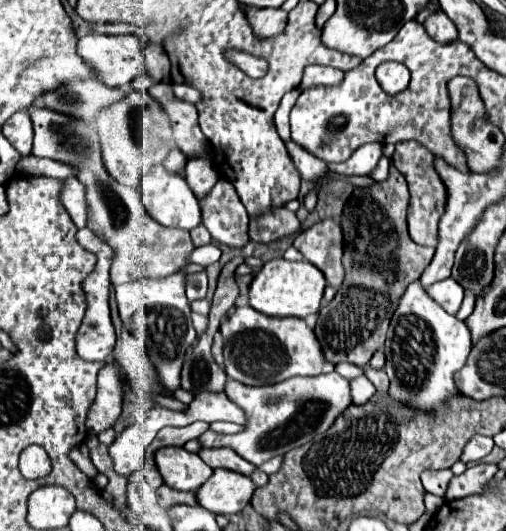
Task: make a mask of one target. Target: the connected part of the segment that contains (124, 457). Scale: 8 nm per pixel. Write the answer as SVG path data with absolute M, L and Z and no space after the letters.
M133 423L131 427L127 427L109 447L113 471L123 477L129 477L131 473L139 471L143 463L143 455L151 445L153 437L155 435L147 431L141 423Z

